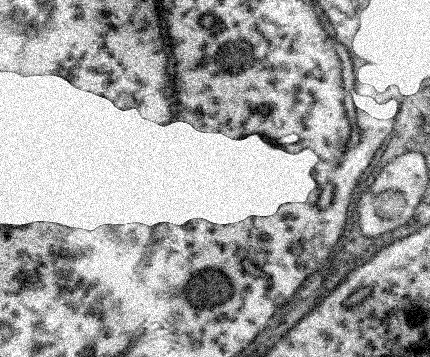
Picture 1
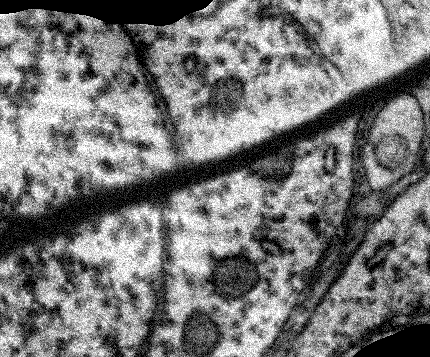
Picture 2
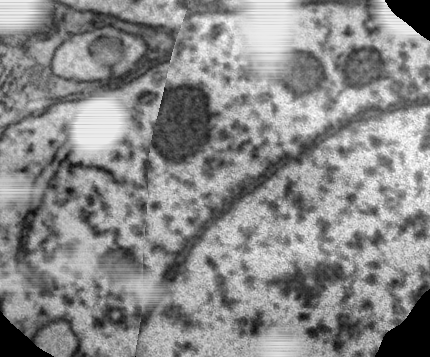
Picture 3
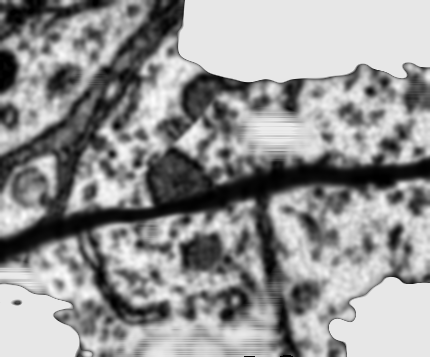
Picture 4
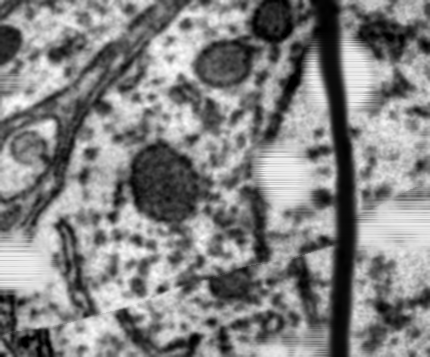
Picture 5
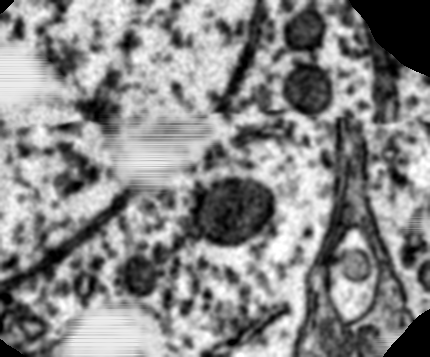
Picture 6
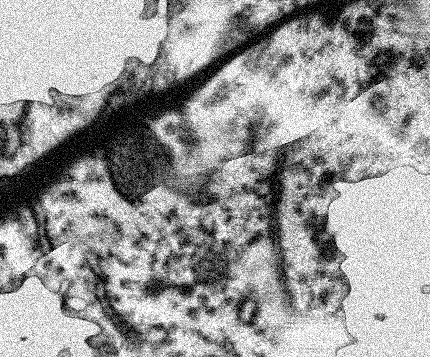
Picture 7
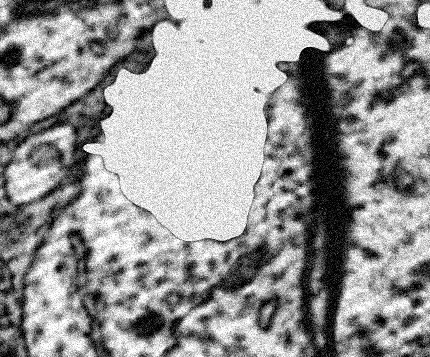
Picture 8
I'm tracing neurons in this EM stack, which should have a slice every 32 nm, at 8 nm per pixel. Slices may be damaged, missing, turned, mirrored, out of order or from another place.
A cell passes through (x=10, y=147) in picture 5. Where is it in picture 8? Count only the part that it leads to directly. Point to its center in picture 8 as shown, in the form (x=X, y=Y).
(x=44, y=158)

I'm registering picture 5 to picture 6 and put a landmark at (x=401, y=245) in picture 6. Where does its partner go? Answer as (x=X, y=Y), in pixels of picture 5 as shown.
(x=7, y=103)

